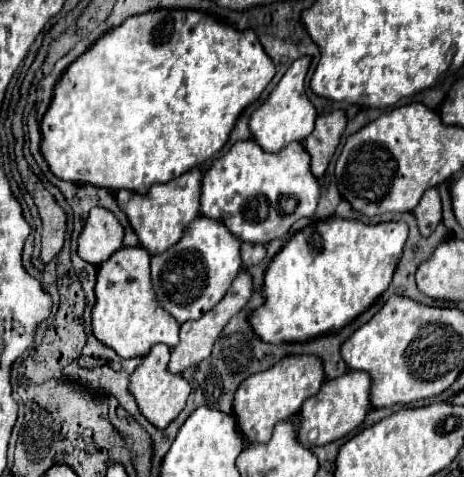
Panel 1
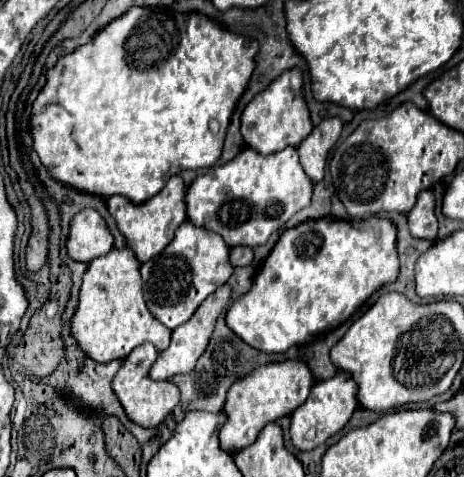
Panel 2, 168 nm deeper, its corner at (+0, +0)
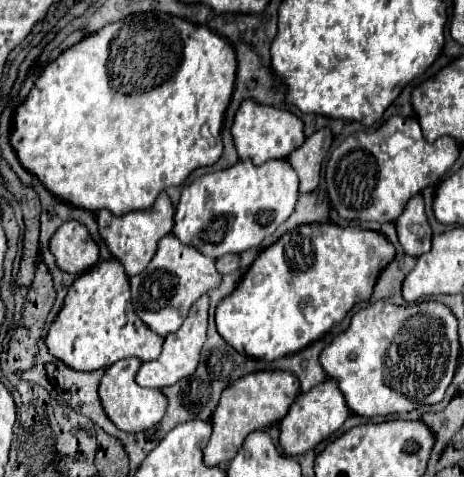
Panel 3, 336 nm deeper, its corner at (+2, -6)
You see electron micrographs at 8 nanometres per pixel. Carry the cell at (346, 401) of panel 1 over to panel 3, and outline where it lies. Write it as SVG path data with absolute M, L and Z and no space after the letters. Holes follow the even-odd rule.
M326 379L324 383L312 387L308 393L300 393L296 397L296 403L292 403L288 415L280 421L280 447L286 455L302 455L310 449L314 449L320 441L328 439L334 431L338 431L344 421L348 419L350 409L344 403L344 395L338 389L336 379Z

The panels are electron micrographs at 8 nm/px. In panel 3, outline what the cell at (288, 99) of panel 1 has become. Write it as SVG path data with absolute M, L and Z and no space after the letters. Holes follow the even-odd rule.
M246 99L240 105L232 125L232 137L240 159L248 159L254 165L264 165L270 159L284 159L306 141L304 123L296 115L286 109L260 105L254 99Z

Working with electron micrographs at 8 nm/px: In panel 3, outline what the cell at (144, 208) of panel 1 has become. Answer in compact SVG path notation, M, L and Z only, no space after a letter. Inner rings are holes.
M160 193L156 203L148 209L148 211L134 211L128 215L114 215L106 209L98 211L98 229L100 229L100 237L106 241L110 253L124 265L126 275L132 277L140 271L144 271L144 267L150 263L150 259L154 257L154 253L158 251L158 241L172 233L174 229L174 205L168 197L168 193Z

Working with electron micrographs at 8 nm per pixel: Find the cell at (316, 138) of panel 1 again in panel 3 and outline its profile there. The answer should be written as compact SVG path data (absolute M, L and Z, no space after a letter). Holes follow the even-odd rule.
M328 127L316 131L312 137L304 141L302 147L288 155L290 165L298 171L300 177L300 193L310 193L318 187L322 161L332 145L332 131Z

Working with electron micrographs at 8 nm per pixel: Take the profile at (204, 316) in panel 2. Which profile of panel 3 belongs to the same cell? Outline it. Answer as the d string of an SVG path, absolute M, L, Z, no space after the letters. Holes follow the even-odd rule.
M202 295L194 305L192 311L188 313L186 321L182 323L180 331L174 331L172 335L166 337L164 341L164 349L160 353L158 359L148 361L140 367L138 375L136 375L136 383L140 387L152 387L152 389L162 389L166 385L176 383L182 377L192 375L192 371L196 371L198 367L198 359L200 359L200 351L206 343L206 325L208 325L208 295Z

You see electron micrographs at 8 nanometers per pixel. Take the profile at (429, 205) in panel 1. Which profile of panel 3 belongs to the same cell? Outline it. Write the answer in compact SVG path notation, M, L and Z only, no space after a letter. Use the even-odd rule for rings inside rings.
M416 195L408 201L404 215L400 215L400 219L396 219L396 229L398 229L398 239L408 255L420 257L430 251L432 229L426 219L422 195Z

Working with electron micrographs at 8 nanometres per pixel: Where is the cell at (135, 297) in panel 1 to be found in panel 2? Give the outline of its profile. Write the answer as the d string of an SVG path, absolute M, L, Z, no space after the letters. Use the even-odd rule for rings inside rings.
M124 247L112 249L108 255L94 259L82 277L78 307L70 319L70 333L78 347L98 363L124 359L144 341L154 343L158 351L164 351L170 345L170 329L166 329L146 309L138 269L138 259L128 247Z

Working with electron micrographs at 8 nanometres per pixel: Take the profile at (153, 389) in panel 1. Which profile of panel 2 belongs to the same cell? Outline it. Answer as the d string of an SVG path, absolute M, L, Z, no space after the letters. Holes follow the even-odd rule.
M150 343L138 345L138 349L134 349L134 353L130 353L126 361L122 361L122 367L118 369L112 381L112 389L120 399L122 407L126 409L126 415L142 427L158 427L180 401L180 391L172 381L152 381L148 377L148 369L152 367L156 357L158 357L158 351L154 349L154 345Z

